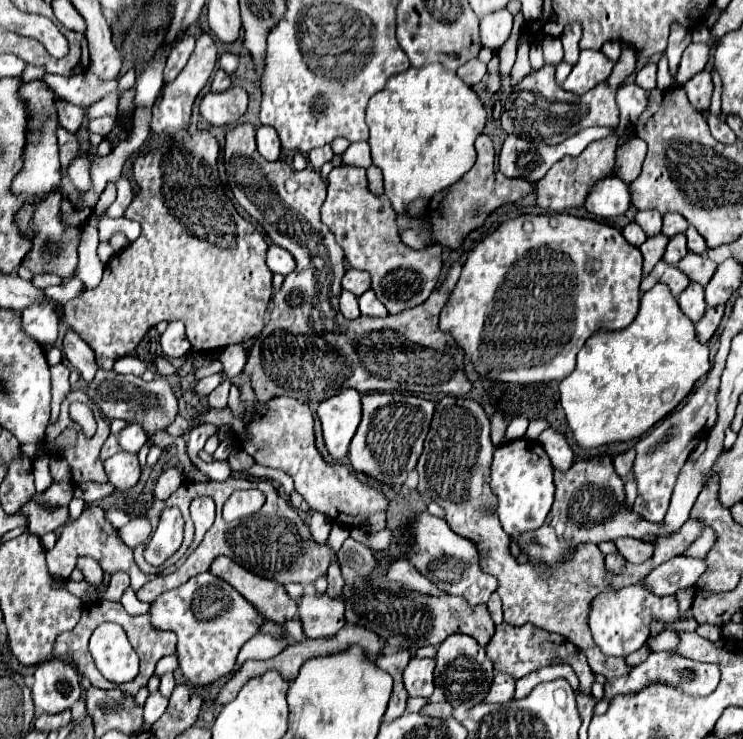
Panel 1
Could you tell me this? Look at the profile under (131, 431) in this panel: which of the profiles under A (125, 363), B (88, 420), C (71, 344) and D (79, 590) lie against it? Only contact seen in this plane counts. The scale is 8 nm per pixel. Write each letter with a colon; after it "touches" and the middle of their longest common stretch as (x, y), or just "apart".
A: apart
B: apart
C: apart
D: apart

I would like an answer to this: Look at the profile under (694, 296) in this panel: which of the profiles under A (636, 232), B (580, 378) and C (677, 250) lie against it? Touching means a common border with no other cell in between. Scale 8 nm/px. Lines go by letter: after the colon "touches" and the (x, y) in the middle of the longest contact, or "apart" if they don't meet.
A: apart
B: touches (683, 312)
C: apart

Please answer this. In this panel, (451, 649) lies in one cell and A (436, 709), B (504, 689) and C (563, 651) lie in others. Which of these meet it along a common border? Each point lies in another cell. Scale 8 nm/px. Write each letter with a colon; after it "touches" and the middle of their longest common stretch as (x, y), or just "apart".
A: touches (449, 703)
B: touches (489, 688)
C: touches (490, 660)

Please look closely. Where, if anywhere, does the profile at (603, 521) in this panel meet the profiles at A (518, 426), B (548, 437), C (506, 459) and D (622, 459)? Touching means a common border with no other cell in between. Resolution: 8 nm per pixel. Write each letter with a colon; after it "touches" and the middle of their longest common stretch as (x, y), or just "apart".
A: apart
B: touches (566, 469)
C: touches (553, 500)
D: touches (616, 471)

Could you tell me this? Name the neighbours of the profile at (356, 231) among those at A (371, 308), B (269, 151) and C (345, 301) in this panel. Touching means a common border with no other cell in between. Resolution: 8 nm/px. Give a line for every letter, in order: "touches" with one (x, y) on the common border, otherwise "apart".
A: touches (379, 300)
B: apart
C: apart

